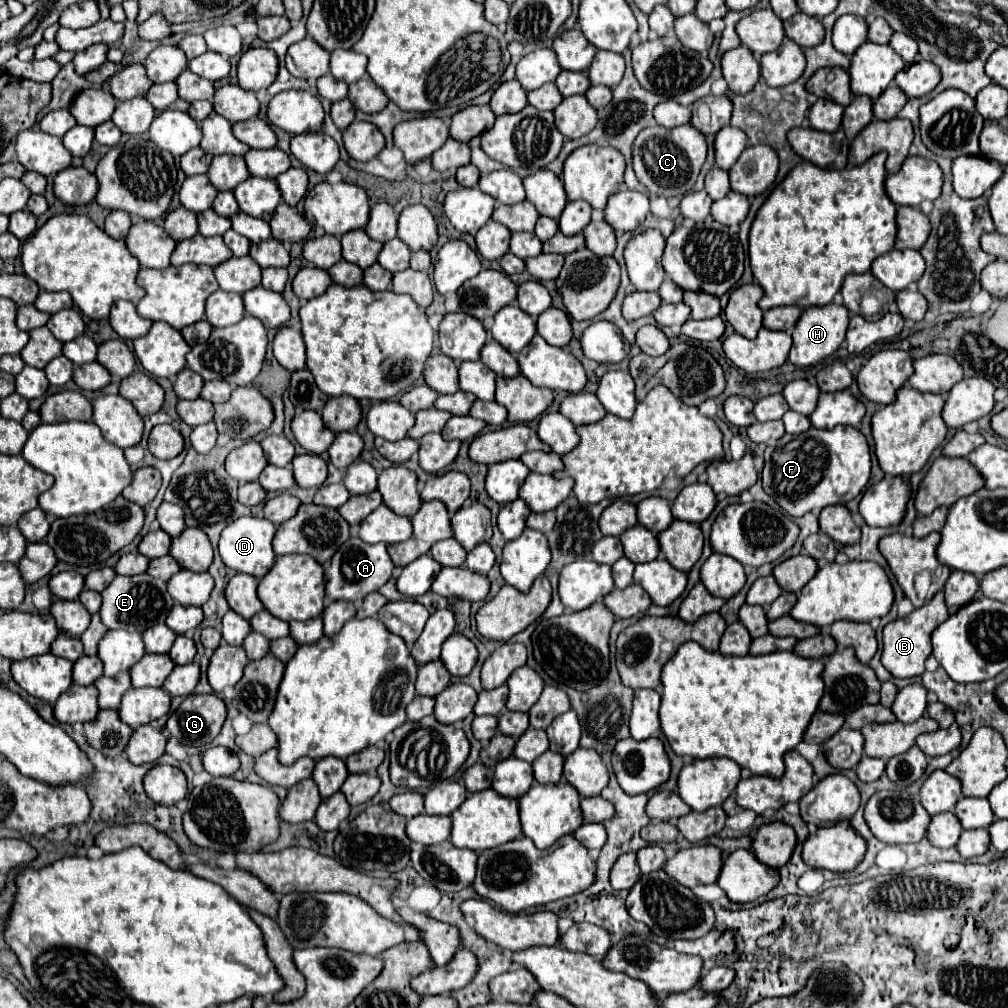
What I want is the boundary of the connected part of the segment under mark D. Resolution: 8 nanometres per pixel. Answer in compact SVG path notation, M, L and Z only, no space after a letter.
M240 517L240 519L228 523L228 527L224 527L224 531L220 535L220 545L218 545L220 557L226 567L230 567L238 573L248 573L248 575L254 575L256 579L262 579L270 571L270 567L276 559L276 555L272 551L274 535L276 535L276 527L268 519Z

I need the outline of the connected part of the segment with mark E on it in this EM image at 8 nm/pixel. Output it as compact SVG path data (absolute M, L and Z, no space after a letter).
M140 573L132 577L116 575L114 581L102 591L100 617L108 629L126 629L126 631L144 633L148 627L164 623L172 605L174 605L174 599L166 591L164 581L152 579L148 573Z

